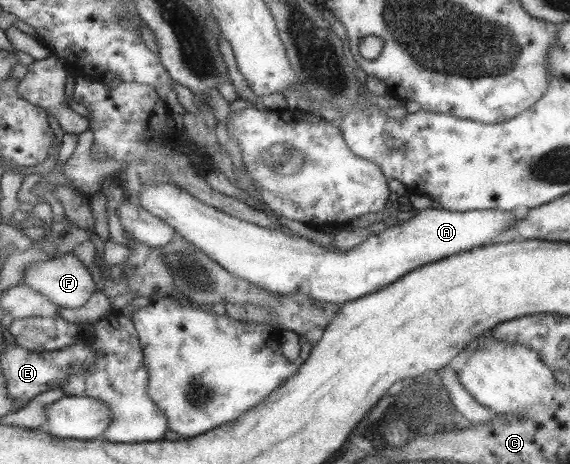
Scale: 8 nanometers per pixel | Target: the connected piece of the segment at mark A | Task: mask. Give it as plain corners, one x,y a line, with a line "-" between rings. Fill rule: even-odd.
165,182
146,184
139,192
139,206
145,212
163,219
175,229
186,241
194,244
211,260
219,263
229,274
254,284
257,288
268,290
271,293
288,295
301,293
321,302
337,303
338,305
361,298
370,292
375,292
388,284
399,280
407,271
422,267
424,264
468,251
475,246
482,246
486,240
493,240
497,236
511,232
510,226
517,220
513,212
499,210
469,210
466,212
452,212
444,209
427,208
417,211
406,221
389,225
378,234
367,235
359,244
347,250
331,250
317,245
297,234
287,234
281,231
263,228
258,224
239,220
234,216
207,206
197,198
190,196
177,186

